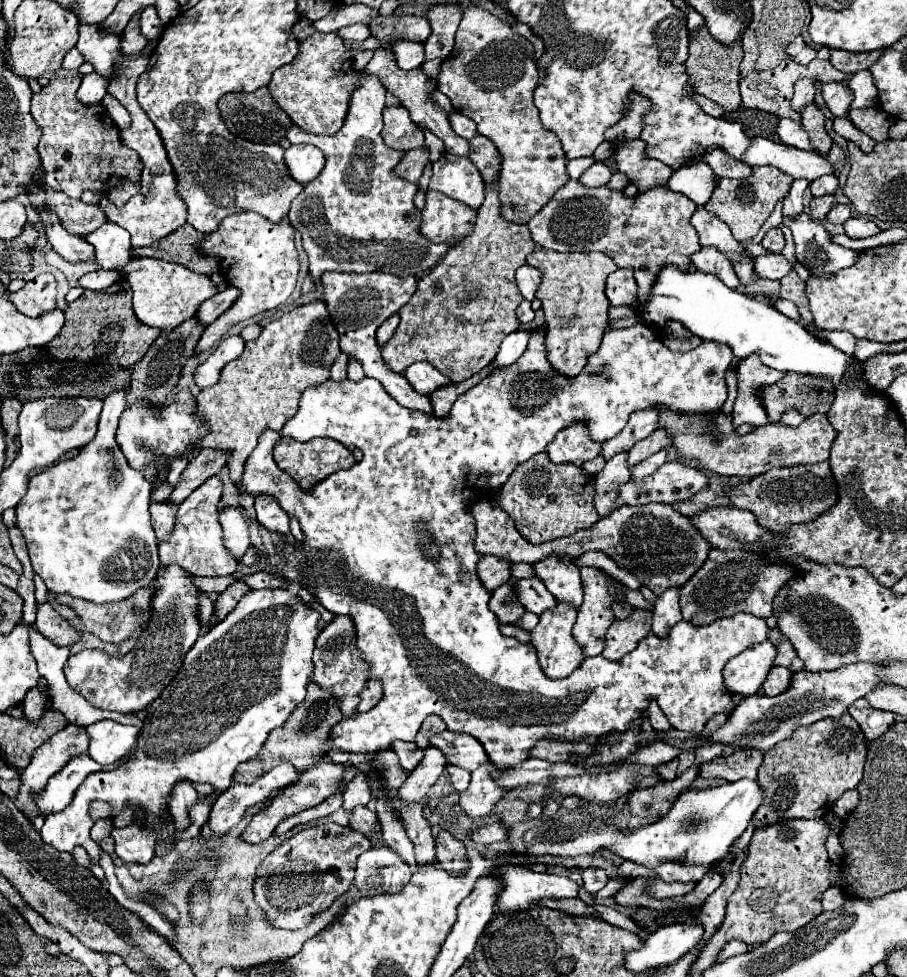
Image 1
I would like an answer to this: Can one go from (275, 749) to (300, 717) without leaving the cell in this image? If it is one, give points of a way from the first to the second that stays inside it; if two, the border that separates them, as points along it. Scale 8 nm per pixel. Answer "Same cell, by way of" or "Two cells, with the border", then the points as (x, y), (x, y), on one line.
Same cell, by way of (286, 747)

